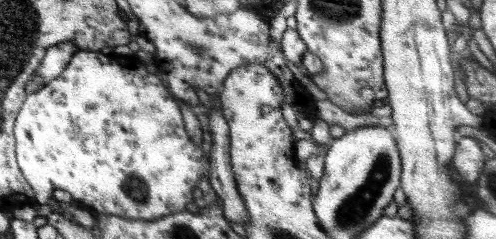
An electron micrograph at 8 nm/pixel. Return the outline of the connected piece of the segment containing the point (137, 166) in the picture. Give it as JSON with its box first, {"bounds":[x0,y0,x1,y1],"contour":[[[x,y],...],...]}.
{"bounds":[16,50,210,221],"contour":[[[80,50],[61,76],[43,90],[28,95],[16,124],[22,172],[37,192],[37,201],[45,208],[55,190],[63,189],[97,217],[111,214],[151,221],[186,210],[185,204],[192,202],[193,188],[199,178],[203,174],[209,178],[210,162],[185,132],[182,110],[159,76],[145,66],[125,68],[109,58],[109,53]]]}

